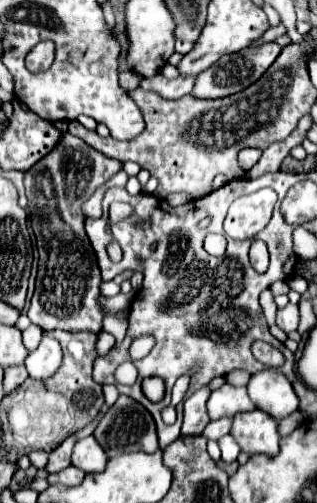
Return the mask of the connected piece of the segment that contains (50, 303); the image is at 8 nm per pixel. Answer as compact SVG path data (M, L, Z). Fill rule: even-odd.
M65 133L59 147L25 173L25 191L29 201L27 211L39 251L39 273L29 307L29 319L43 331L61 329L73 333L99 333L103 329L103 311L97 303L101 295L101 273L83 227L85 215L81 207L95 193L95 189L111 179L121 167L123 163L117 159L103 157L79 137Z

